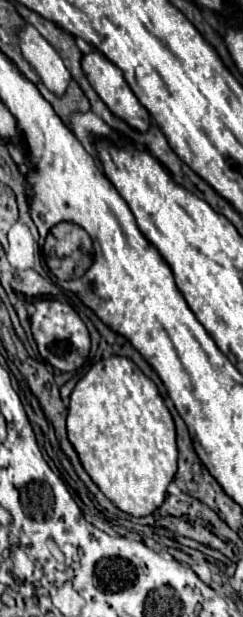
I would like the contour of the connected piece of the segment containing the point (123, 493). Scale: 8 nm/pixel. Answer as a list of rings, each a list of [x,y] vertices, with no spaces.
[[[122,356],[96,362],[76,384],[70,394],[68,408],[68,438],[76,448],[84,470],[94,484],[110,498],[122,512],[130,516],[148,516],[162,506],[168,484],[176,474],[176,428],[174,420],[156,388],[156,384],[142,374],[142,370]]]

